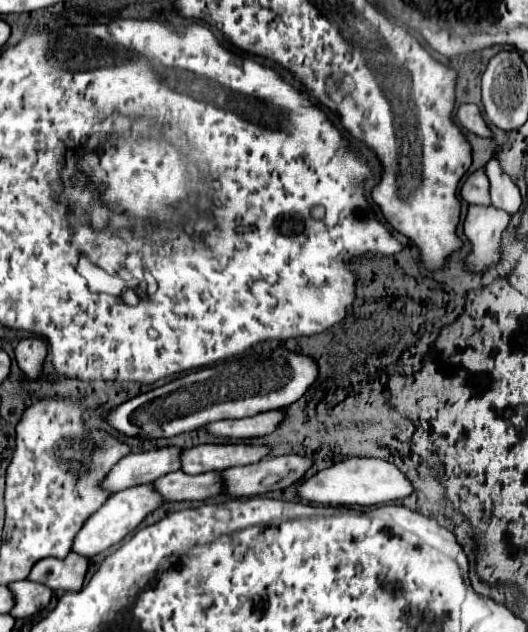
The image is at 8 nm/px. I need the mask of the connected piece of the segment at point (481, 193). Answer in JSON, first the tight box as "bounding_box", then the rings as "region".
{"bounding_box":[460,169,490,205],"region":[[[484,169],[468,175],[468,179],[464,181],[464,185],[462,185],[462,189],[460,189],[460,197],[462,197],[468,205],[490,205],[488,179],[486,179],[486,175],[484,175]]]}

